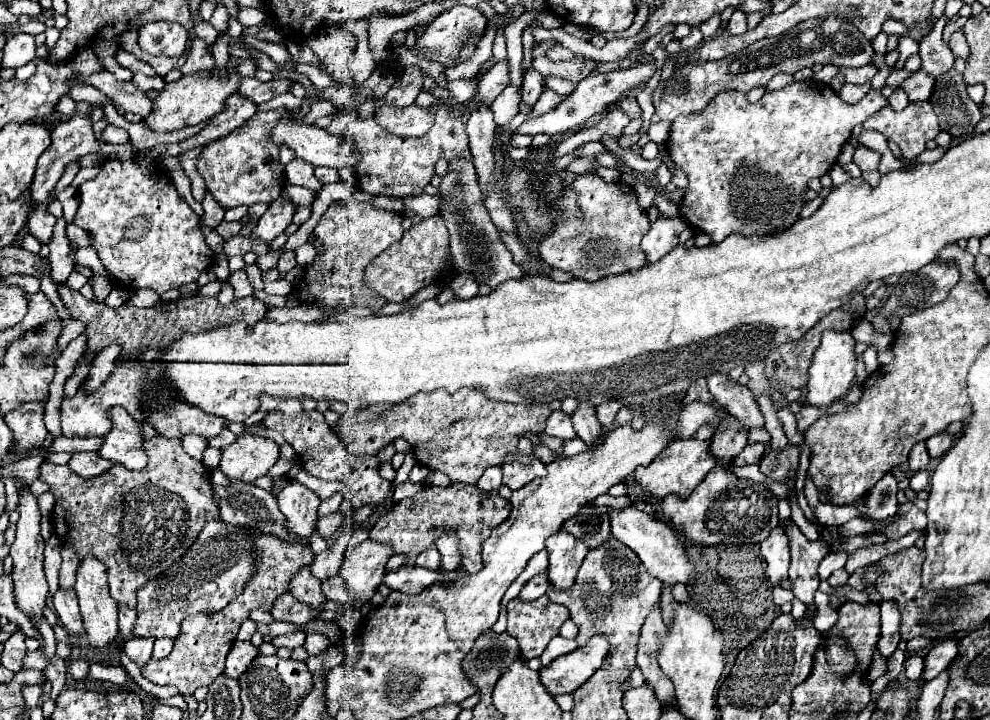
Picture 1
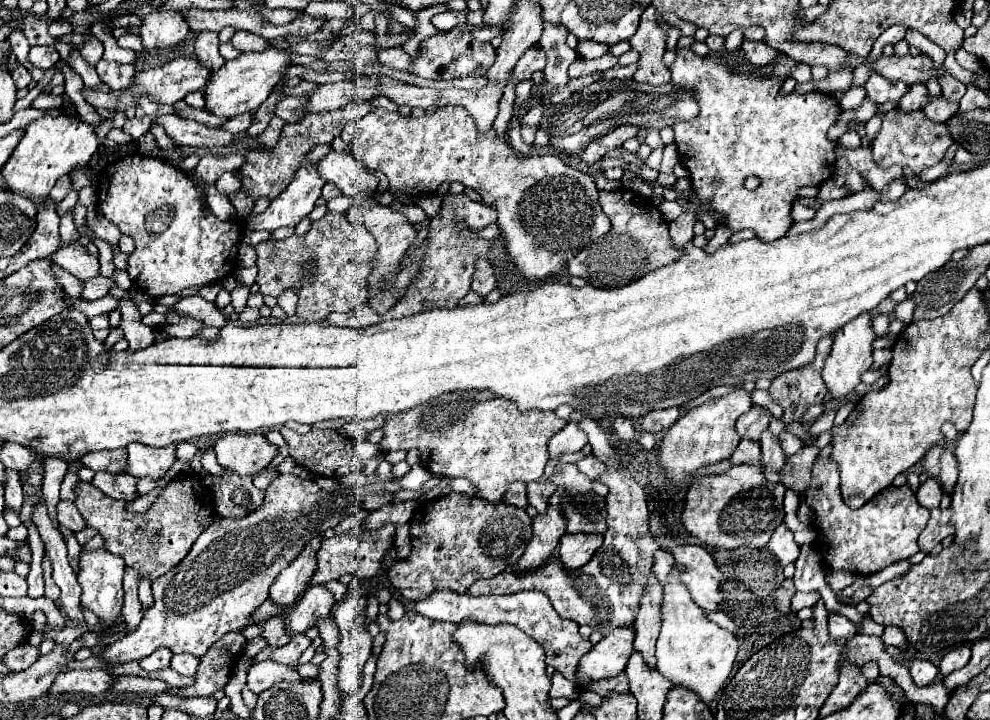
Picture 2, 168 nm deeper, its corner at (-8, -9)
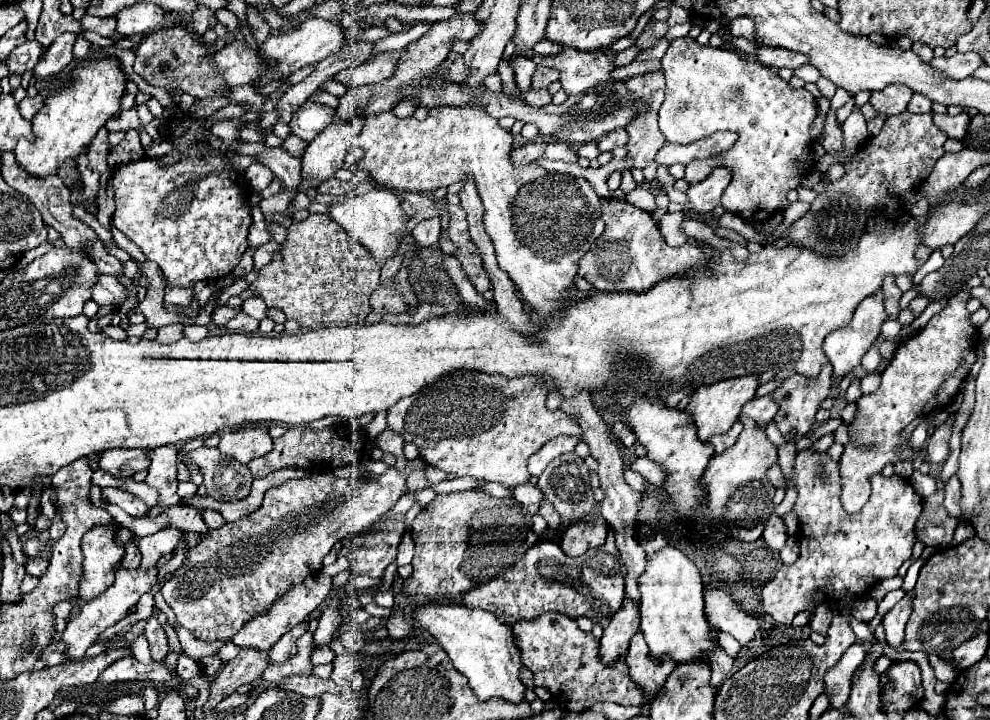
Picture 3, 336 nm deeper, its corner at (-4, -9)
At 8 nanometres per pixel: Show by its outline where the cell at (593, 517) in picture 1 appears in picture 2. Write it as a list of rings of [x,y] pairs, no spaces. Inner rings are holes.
[[[559,462],[553,472],[555,486],[563,486],[563,512],[569,520],[567,532],[571,534],[605,534],[607,530],[607,504],[593,492],[591,480],[577,470],[575,464]],[[585,496],[595,498],[585,498]]]

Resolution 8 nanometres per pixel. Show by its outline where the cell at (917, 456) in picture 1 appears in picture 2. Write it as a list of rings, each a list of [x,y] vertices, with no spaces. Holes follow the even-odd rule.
[[[933,446],[933,448],[925,454],[923,468],[925,468],[927,476],[937,478],[937,474],[939,474],[939,456],[941,456],[941,450],[943,450],[943,446]]]

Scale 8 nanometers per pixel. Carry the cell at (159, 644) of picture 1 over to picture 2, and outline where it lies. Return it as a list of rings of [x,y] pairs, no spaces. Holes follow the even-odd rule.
[[[175,654],[171,658],[171,668],[177,670],[179,674],[183,674],[183,676],[195,674],[197,664],[199,664],[199,658],[197,656],[191,656],[191,654]]]

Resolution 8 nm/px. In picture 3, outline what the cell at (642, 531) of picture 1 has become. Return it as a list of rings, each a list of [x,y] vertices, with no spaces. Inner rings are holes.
[[[711,584],[705,586],[705,614],[711,626],[737,638],[743,648],[755,640],[755,634],[761,628],[761,622],[755,616],[743,612],[729,594]]]

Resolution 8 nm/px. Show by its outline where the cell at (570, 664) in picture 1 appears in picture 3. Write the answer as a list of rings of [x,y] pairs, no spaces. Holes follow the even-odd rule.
[[[631,598],[623,600],[623,606],[613,614],[611,622],[603,630],[599,656],[605,664],[615,662],[629,648],[629,640],[639,630],[639,602],[631,602]]]

